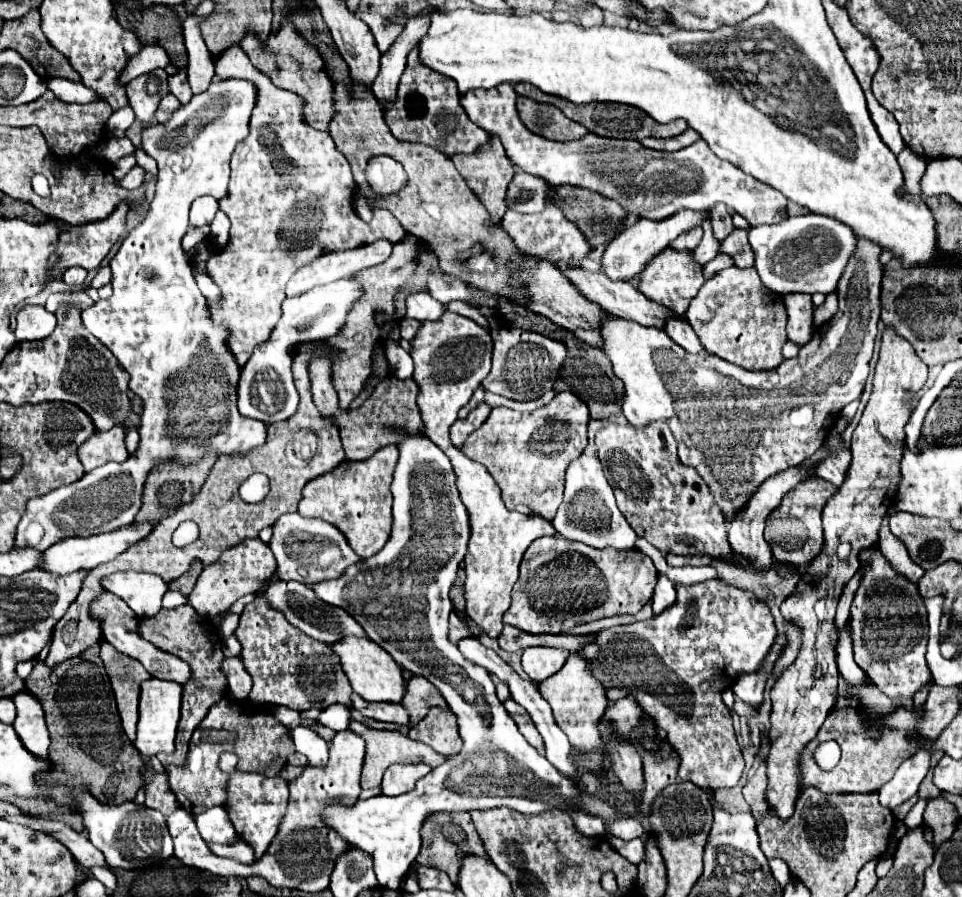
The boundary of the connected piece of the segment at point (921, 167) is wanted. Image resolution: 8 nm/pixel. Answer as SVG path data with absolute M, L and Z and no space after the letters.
M903 149L899 155L897 155L897 163L903 171L903 179L905 179L905 185L903 185L903 191L905 193L911 193L911 195L921 195L921 187L919 187L919 181L925 173L925 159L921 159L919 155L915 155L911 149Z

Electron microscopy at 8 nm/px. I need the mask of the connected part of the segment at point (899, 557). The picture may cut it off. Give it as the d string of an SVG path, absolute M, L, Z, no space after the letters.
M885 515L883 521L881 521L877 547L883 551L885 559L895 567L895 571L907 575L907 579L911 579L911 581L917 583L917 581L923 577L923 569L919 569L919 567L911 561L905 545L889 531L889 515Z

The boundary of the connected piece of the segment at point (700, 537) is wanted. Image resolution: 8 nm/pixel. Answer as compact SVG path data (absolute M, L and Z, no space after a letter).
M655 421L643 429L633 427L629 423L605 423L595 435L595 443L597 443L599 461L603 463L605 475L615 491L617 507L639 537L653 543L663 555L667 555L667 553L677 553L677 555L707 553L715 559L725 561L727 565L735 567L735 563L731 563L733 549L727 543L727 521L723 519L721 509L713 501L713 495L709 493L709 487L701 479L701 475L695 469L691 469L679 461L677 441L675 441L671 429L667 427L667 423Z

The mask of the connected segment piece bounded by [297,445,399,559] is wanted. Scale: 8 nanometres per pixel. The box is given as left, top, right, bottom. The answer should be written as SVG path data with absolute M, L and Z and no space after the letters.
M395 445L379 449L373 457L365 461L343 461L335 471L329 471L317 479L311 479L299 501L297 513L303 517L319 517L339 531L343 531L349 547L367 559L383 549L387 535L391 531L391 479L399 451Z

